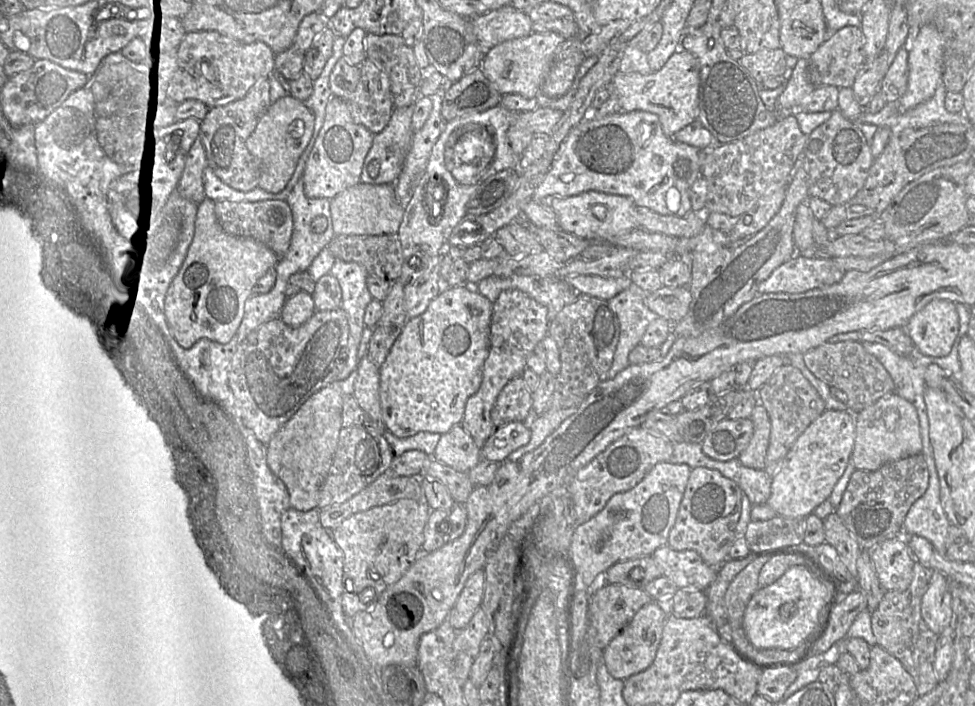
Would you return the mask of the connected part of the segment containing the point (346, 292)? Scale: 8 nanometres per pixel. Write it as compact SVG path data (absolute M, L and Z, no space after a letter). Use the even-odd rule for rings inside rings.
M335 259L329 274L337 279L341 287L340 308L346 313L349 324L348 357L345 366L336 377L336 380L344 380L358 367L357 353L365 328L364 313L373 298L366 285L369 273L363 266Z

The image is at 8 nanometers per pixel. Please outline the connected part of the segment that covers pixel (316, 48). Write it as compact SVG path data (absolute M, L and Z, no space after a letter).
M327 27L314 39L306 51L303 73L312 81L321 75L327 61L332 56L335 37L335 33Z

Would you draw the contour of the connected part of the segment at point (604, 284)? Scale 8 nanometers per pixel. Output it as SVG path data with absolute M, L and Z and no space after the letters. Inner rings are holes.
M569 275L563 278L563 280L579 294L591 295L607 301L626 290L632 284L627 276L611 278L590 275Z

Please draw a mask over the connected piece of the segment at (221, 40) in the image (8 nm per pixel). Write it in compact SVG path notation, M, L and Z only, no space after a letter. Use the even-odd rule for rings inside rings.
M217 31L188 33L178 47L173 101L182 103L195 99L213 108L239 100L256 83L273 75L275 57L272 49L262 41L242 43Z

